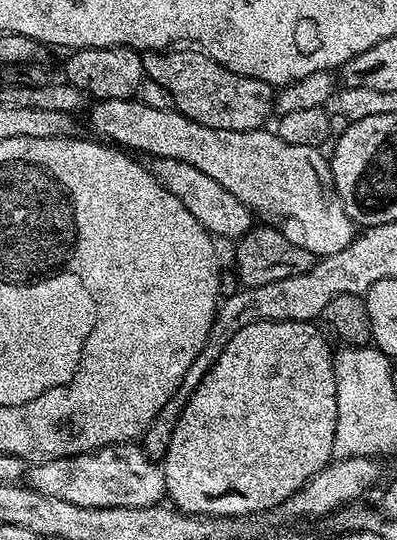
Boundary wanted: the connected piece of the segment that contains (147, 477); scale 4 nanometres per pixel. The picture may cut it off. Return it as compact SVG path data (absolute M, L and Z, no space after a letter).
M133 443L106 445L93 452L48 458L32 465L35 466L29 469L30 488L77 507L151 506L166 494L162 468Z

